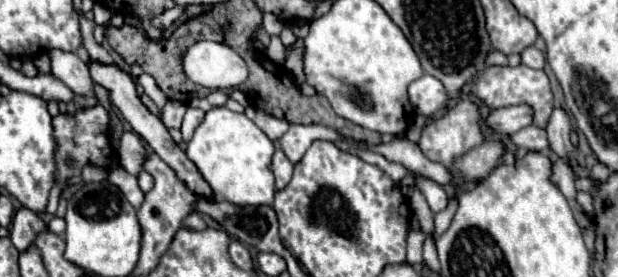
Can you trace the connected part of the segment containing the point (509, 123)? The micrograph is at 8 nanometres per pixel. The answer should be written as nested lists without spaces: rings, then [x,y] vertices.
[[[514,105],[490,111],[484,119],[486,127],[490,127],[498,135],[512,135],[528,125],[532,125],[532,109],[528,105]]]

